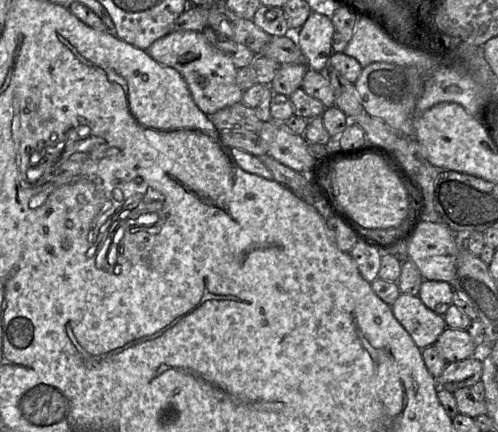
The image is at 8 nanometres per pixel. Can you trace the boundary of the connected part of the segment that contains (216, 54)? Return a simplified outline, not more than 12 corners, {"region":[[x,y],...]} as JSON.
{"region":[[199,31],[146,50],[177,70],[206,115],[241,102],[238,68]]}

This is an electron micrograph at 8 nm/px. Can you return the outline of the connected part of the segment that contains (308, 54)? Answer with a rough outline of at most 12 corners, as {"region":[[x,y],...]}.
{"region":[[311,11],[293,34],[308,68],[325,72],[331,18]]}

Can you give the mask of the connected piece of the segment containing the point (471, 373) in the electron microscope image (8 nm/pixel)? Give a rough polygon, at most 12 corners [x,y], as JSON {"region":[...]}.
{"region":[[481,355],[447,363],[439,389],[453,393],[480,380]]}

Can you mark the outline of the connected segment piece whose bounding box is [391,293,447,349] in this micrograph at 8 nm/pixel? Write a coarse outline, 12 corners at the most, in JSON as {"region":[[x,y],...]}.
{"region":[[400,293],[391,310],[420,349],[434,345],[444,317],[418,295]]}

